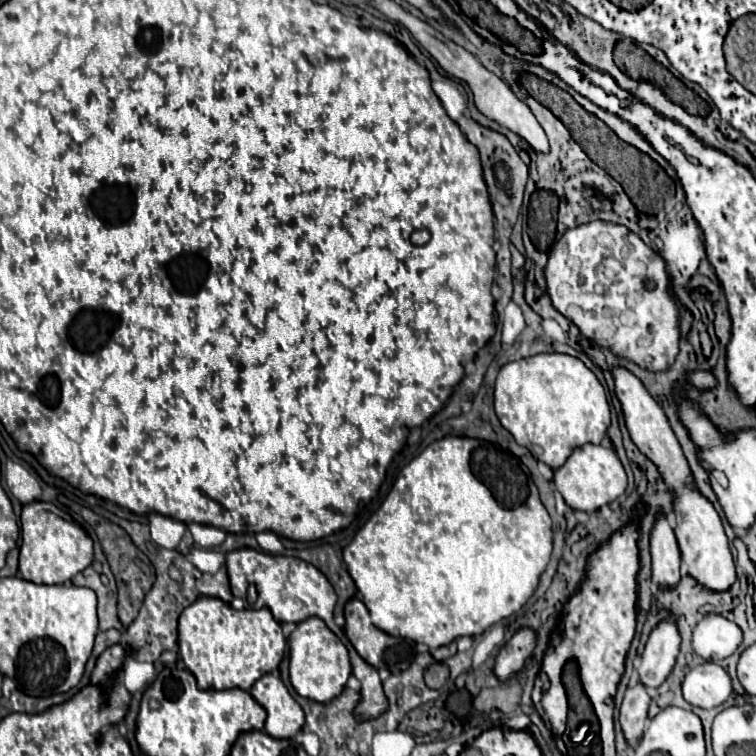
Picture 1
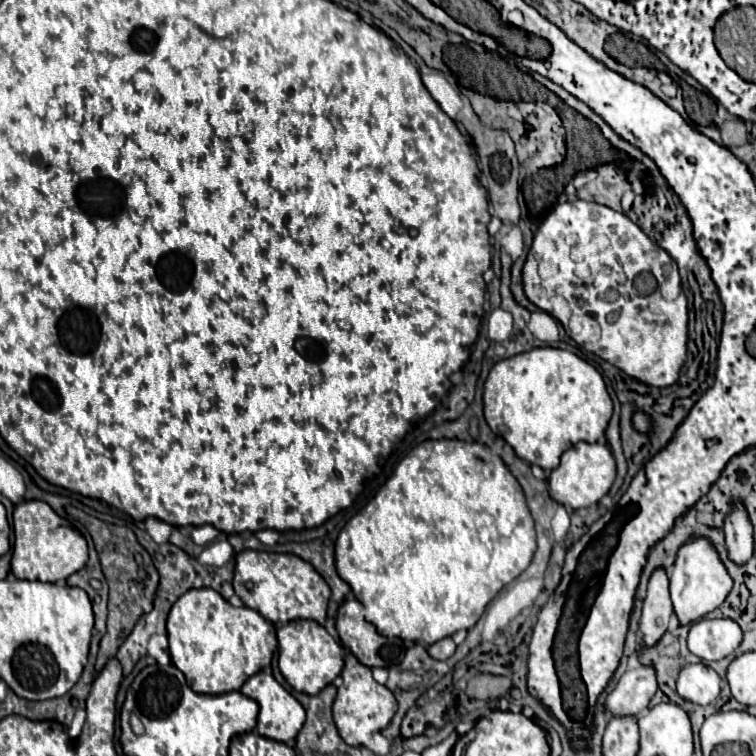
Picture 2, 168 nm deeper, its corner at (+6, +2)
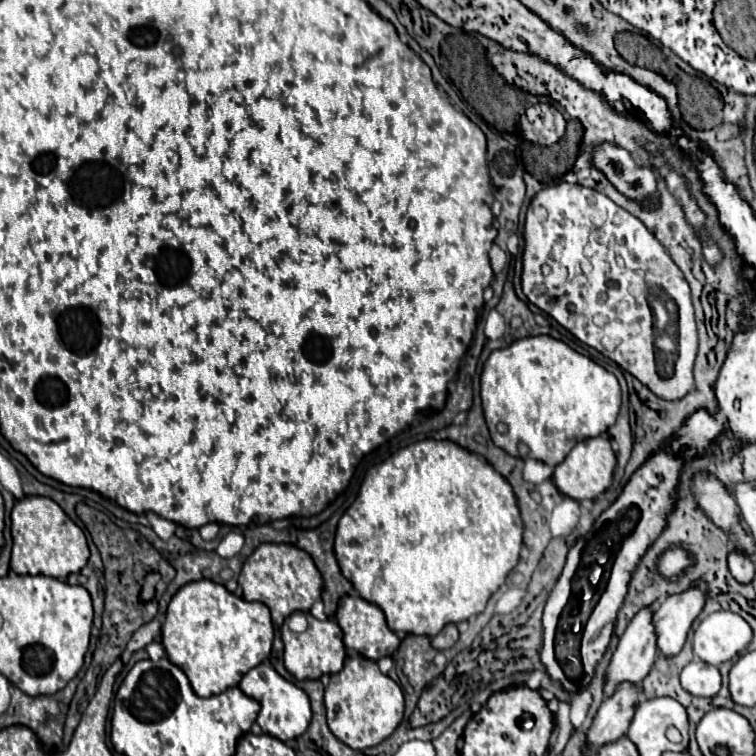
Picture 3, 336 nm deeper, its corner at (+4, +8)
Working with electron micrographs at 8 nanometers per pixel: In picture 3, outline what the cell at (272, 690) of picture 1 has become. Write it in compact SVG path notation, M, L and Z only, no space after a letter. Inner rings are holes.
M260 663L258 667L250 669L242 677L238 687L242 689L244 695L248 695L260 703L260 713L258 713L256 723L260 725L260 729L264 733L270 733L272 737L278 737L280 741L288 741L288 739L300 737L308 729L310 719L312 719L308 695L300 687L296 687L294 683L290 683L282 675L278 675L270 663Z

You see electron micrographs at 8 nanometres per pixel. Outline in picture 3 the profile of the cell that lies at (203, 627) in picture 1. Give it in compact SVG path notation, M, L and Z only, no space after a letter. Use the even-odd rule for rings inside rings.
M210 579L192 581L178 589L162 623L166 657L188 675L192 689L200 697L218 695L236 687L246 671L270 655L272 639L274 625L266 605L236 597L224 585Z

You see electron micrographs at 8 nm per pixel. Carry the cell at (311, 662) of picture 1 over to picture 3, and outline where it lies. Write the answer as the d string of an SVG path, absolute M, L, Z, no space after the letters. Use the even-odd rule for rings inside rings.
M306 613L308 629L304 633L294 633L288 629L288 625L282 625L282 643L284 643L284 667L296 677L296 679L320 679L322 675L340 673L344 667L346 647L342 643L342 629L334 621L318 621L310 613Z

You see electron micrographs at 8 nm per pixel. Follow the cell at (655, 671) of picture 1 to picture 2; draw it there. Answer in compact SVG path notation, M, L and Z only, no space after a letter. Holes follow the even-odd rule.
M642 665L634 671L626 671L618 681L618 687L608 695L606 709L610 715L638 715L648 707L658 689L654 665Z

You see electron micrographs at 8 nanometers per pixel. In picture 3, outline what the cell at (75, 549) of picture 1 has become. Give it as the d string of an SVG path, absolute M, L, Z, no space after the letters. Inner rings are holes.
M24 497L16 501L12 509L12 561L10 567L18 575L48 575L48 577L68 577L70 573L78 573L88 557L88 543L84 531L60 509L60 505L48 497Z

